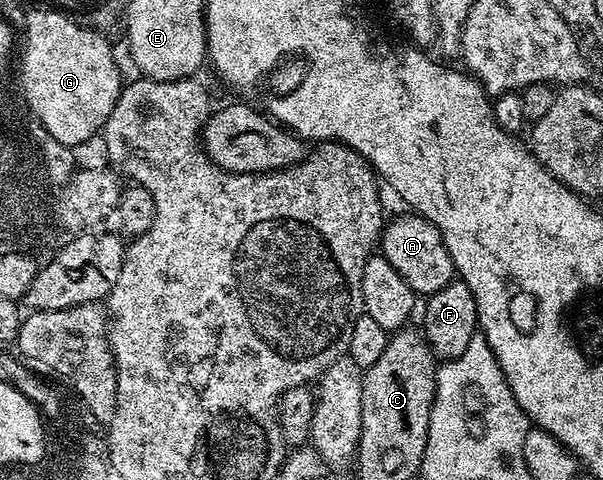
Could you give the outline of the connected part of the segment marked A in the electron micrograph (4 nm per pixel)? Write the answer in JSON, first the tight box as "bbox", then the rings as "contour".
{"bbox":[379,213,455,296],"contour":[[[404,213],[384,227],[379,239],[380,253],[384,254],[387,260],[391,260],[391,266],[403,276],[403,280],[407,280],[414,294],[428,296],[439,292],[439,288],[443,288],[455,278],[453,261],[445,247],[443,236],[439,228],[435,228],[435,224],[431,224],[421,215]]]}

